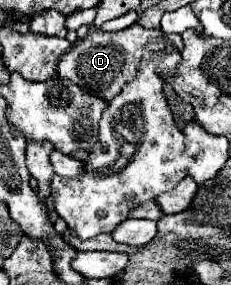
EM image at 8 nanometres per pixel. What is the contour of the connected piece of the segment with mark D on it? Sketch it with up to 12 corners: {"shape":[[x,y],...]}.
{"shape":[[131,24],[91,30],[61,56],[61,78],[113,100],[131,82],[149,40]]}

